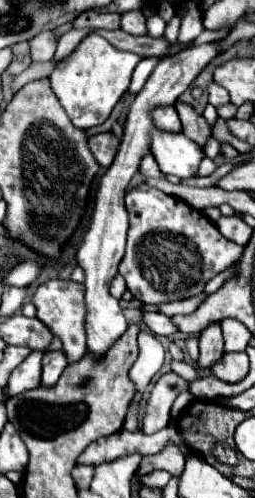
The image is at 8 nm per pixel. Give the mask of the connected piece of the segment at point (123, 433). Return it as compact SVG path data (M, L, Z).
M176 426L164 428L152 436L144 434L144 432L128 432L128 430L120 430L112 436L106 438L98 438L96 442L92 442L80 456L78 456L78 464L92 464L98 466L102 462L112 462L118 460L122 456L128 454L156 454L160 452L168 442L176 442L180 444L184 454L190 454L180 432L176 430Z

